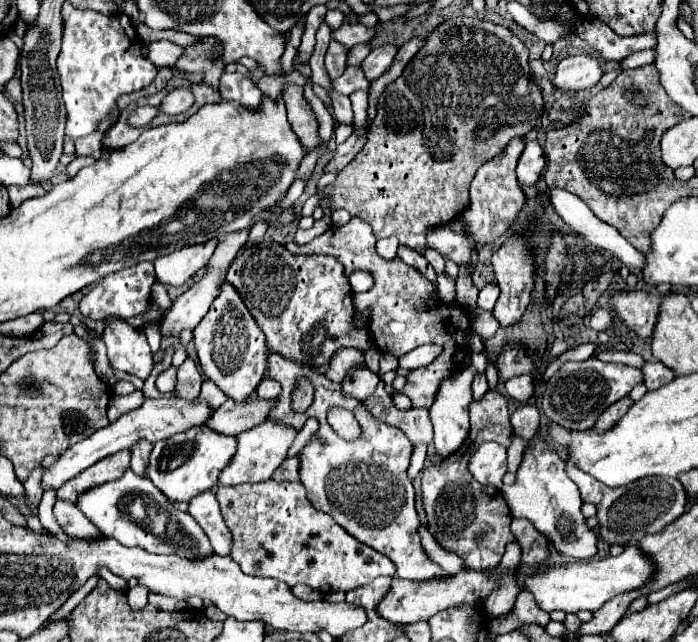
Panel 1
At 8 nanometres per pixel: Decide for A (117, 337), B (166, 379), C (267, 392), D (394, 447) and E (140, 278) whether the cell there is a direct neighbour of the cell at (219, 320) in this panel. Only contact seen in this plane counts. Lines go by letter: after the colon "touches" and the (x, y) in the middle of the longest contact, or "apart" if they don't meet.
A: apart
B: apart
C: touches (258, 385)
D: touches (266, 362)
E: apart

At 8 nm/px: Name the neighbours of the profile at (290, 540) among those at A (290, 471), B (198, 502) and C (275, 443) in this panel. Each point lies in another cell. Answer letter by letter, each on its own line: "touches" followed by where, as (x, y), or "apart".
A: touches (284, 481)
B: touches (224, 520)
C: touches (244, 482)

